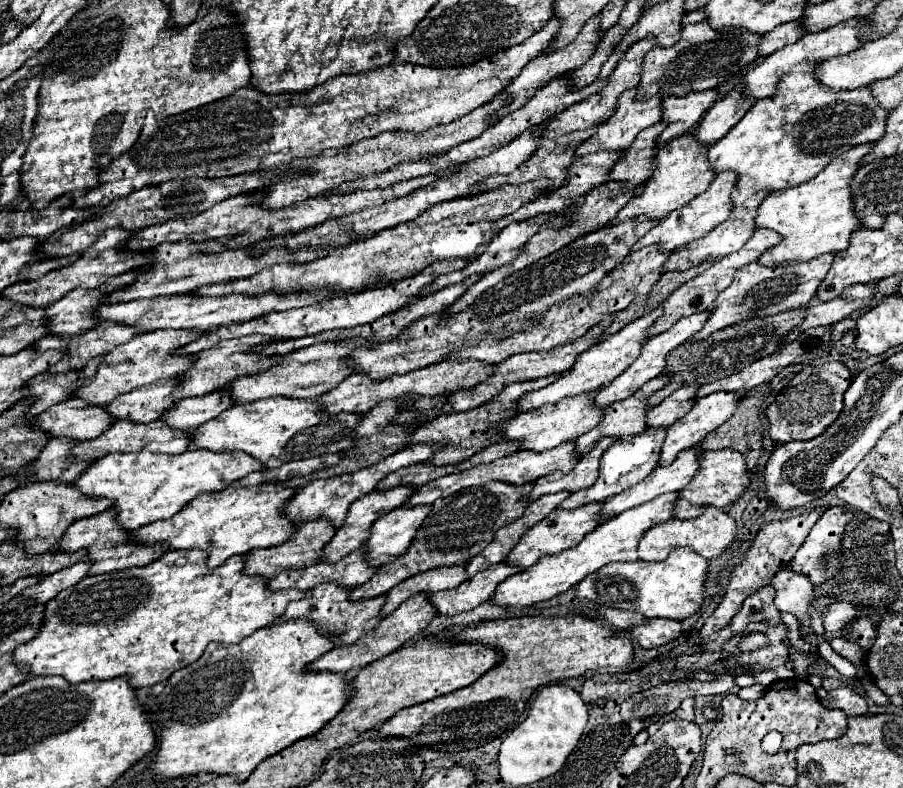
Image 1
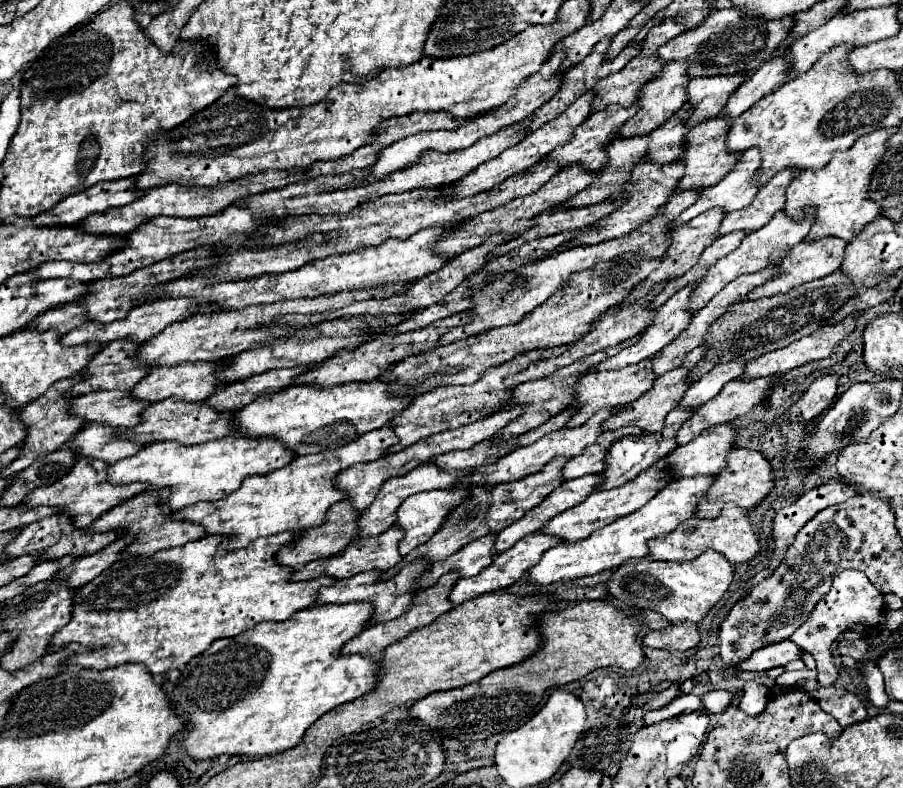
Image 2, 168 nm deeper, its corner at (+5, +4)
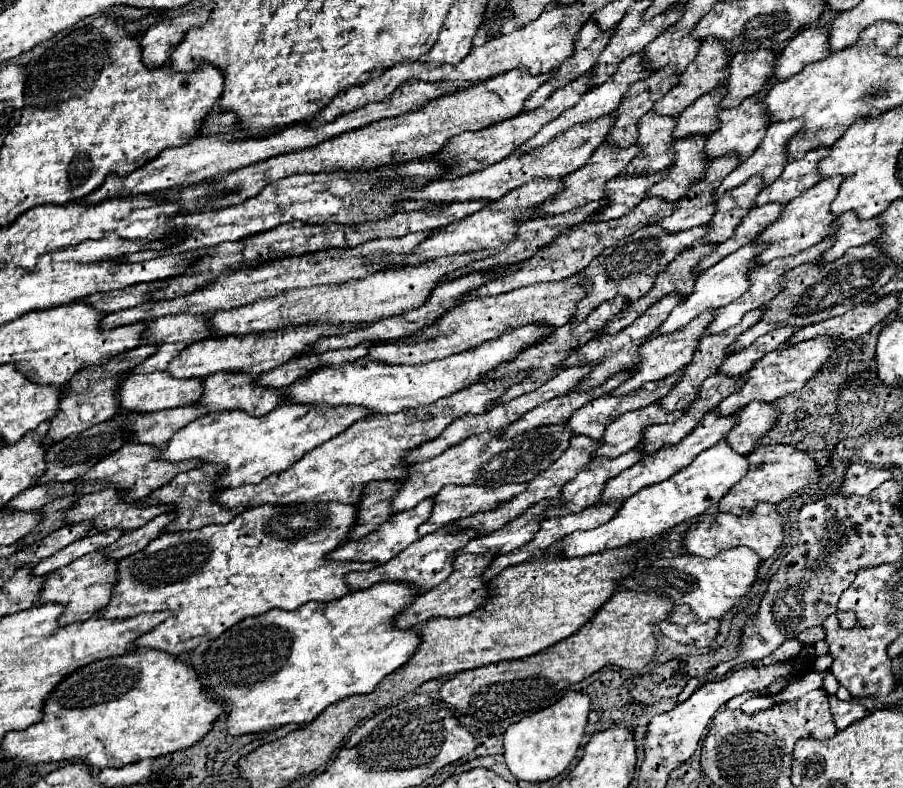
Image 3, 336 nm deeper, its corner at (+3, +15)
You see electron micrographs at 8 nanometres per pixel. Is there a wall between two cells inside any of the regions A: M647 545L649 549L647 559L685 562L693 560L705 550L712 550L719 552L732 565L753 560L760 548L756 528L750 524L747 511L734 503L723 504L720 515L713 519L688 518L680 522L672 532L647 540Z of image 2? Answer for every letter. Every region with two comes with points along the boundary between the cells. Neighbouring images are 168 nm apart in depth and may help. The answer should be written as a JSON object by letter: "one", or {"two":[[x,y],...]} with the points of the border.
{"A":"one"}

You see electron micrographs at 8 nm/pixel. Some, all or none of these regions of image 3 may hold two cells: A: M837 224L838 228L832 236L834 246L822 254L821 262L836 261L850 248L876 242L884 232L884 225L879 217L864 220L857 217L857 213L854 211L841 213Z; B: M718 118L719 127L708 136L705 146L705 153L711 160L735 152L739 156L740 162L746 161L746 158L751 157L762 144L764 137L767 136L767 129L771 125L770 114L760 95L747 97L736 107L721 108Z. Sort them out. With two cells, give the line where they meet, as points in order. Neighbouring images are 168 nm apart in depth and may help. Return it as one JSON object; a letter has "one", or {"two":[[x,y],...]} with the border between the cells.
{"A":"one","B":"one"}

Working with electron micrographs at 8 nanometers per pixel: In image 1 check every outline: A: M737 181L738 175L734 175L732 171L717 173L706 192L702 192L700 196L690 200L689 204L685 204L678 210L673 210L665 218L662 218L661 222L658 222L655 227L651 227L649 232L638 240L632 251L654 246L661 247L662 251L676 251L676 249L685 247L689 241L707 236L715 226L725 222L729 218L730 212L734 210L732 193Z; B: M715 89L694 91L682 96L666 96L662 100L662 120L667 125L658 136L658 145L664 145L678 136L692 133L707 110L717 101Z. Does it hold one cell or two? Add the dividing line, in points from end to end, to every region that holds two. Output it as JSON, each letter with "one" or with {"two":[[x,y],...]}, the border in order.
{"A":"one","B":"one"}

